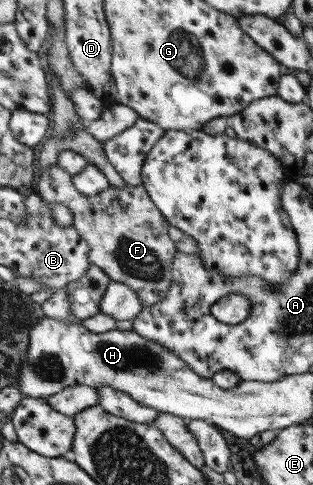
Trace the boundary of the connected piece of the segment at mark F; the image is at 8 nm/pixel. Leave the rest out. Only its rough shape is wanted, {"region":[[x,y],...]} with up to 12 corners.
{"region":[[58,165],[38,193],[73,210],[90,261],[152,306],[177,242],[147,188],[83,195]]}

